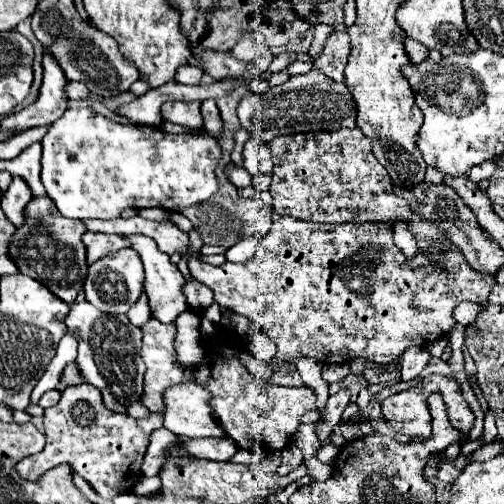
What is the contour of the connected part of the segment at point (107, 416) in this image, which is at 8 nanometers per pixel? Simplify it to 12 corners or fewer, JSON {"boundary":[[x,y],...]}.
{"boundary":[[91,384],[43,414],[17,472],[69,464],[105,500],[133,490],[163,414],[107,410]]}

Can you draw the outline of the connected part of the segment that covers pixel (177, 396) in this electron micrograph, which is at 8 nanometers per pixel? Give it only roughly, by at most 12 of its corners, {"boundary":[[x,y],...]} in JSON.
{"boundary":[[197,382],[163,394],[165,428],[183,438],[227,438]]}

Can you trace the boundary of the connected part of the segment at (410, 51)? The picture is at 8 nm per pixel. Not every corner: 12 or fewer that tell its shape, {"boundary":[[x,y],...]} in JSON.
{"boundary":[[405,38],[407,56],[413,64],[423,62],[429,54],[419,42]]}

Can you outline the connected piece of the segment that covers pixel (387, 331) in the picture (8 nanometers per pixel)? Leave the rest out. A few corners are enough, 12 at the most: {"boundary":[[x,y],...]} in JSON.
{"boundary":[[143,216],[87,230],[179,254],[279,360],[391,364],[495,284],[383,224],[277,216],[211,266]]}

